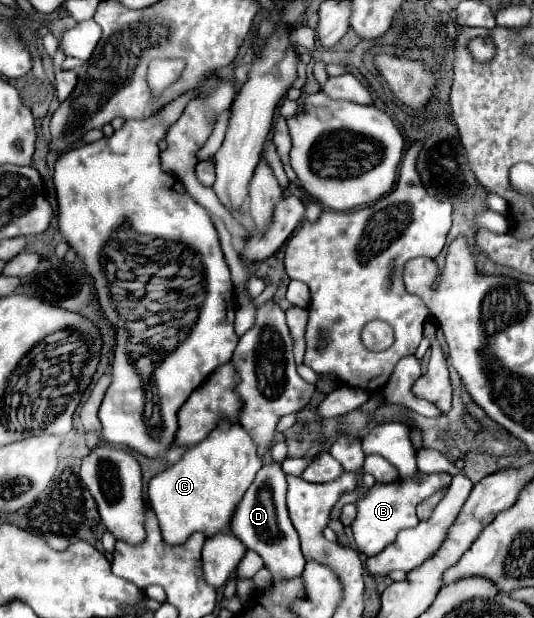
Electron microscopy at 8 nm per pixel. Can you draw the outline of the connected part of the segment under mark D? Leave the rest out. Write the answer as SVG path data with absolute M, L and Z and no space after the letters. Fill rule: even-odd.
M281 462L263 464L263 468L257 472L253 484L249 486L245 496L237 504L231 524L229 524L229 532L235 538L239 538L245 544L245 548L255 550L263 558L267 570L274 576L273 581L295 578L295 576L301 575L305 568L305 558L299 548L299 536L291 524L285 496L287 496L287 482L285 482L285 474L281 470Z

